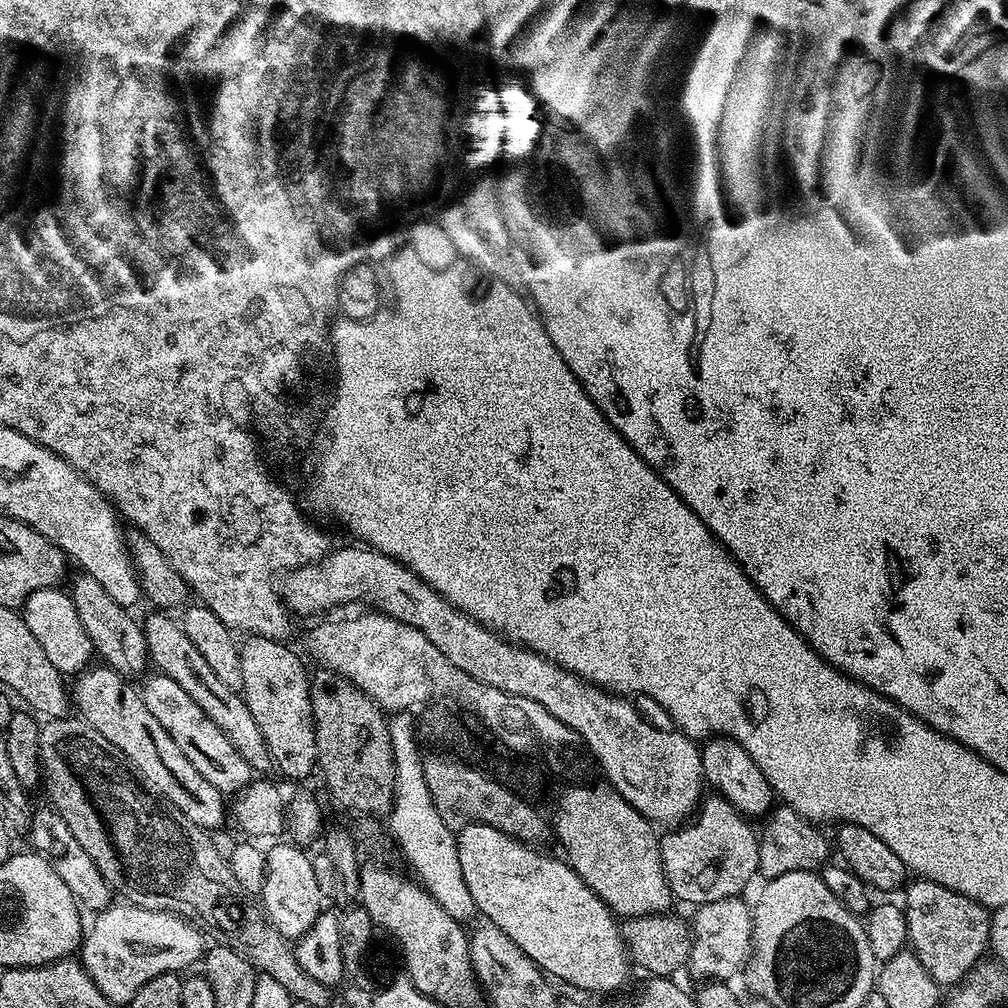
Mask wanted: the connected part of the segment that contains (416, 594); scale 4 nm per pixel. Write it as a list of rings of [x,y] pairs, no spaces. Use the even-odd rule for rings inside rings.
[[[359,547],[340,548],[337,552],[335,549],[314,564],[301,564],[300,567],[291,569],[283,577],[285,580],[284,588],[282,584],[282,599],[285,605],[293,613],[301,612],[302,615],[308,616],[311,612],[324,612],[327,608],[338,607],[339,604],[356,604],[359,600],[365,600],[368,606],[383,616],[401,620],[422,630],[422,634],[426,634],[426,638],[430,638],[430,642],[434,642],[434,646],[438,646],[438,650],[446,654],[448,661],[458,666],[458,670],[466,670],[470,678],[486,686],[497,687],[508,695],[538,702],[554,718],[565,723],[570,730],[576,731],[583,747],[587,749],[590,756],[592,751],[593,758],[600,763],[600,768],[604,771],[603,779],[611,784],[615,792],[622,794],[622,798],[626,798],[626,802],[630,802],[634,810],[638,810],[647,820],[651,820],[653,825],[676,826],[687,821],[697,811],[706,792],[706,781],[700,757],[701,745],[691,736],[686,736],[679,730],[667,732],[664,728],[655,728],[646,717],[640,716],[639,710],[628,701],[631,699],[591,684],[589,680],[584,680],[581,676],[575,676],[573,672],[558,667],[553,660],[547,660],[545,656],[540,656],[528,648],[521,648],[519,644],[504,639],[499,632],[485,628],[466,613],[457,610],[451,602],[438,595],[423,578],[402,562],[374,548]]]

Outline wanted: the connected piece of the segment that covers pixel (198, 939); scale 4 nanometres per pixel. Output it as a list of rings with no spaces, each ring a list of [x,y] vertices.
[[[116,902],[95,913],[92,919],[92,932],[85,931],[82,936],[82,947],[78,959],[90,974],[94,986],[110,1001],[113,1006],[126,1006],[150,982],[150,978],[158,978],[158,974],[167,972],[183,973],[192,963],[199,961],[206,951],[204,936],[193,921],[183,916],[175,916],[173,912],[155,912],[149,908],[139,908],[137,904]]]

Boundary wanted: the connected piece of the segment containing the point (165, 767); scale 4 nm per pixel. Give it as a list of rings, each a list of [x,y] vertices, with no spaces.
[[[107,666],[89,667],[75,677],[76,685],[71,685],[70,700],[80,712],[79,719],[86,721],[106,742],[110,742],[121,752],[124,759],[134,769],[135,775],[161,800],[176,807],[183,816],[190,818],[194,826],[205,830],[220,830],[224,824],[225,793],[219,792],[190,763],[190,758],[178,750],[178,745],[170,734],[158,723],[158,718],[146,710],[146,702],[135,683],[119,676]]]

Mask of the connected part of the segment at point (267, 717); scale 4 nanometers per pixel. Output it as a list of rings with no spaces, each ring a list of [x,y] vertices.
[[[249,635],[248,640],[245,644],[241,643],[239,645],[240,651],[240,660],[241,660],[241,670],[242,670],[242,695],[246,706],[250,706],[250,714],[254,714],[254,722],[258,722],[258,730],[262,734],[262,738],[266,742],[266,746],[270,750],[272,755],[272,762],[275,768],[275,771],[278,773],[281,772],[284,776],[289,776],[292,780],[304,780],[307,778],[311,772],[314,772],[314,769],[317,767],[316,763],[316,723],[312,717],[312,703],[310,702],[310,690],[308,689],[308,682],[310,679],[309,669],[304,669],[304,664],[287,648],[287,643],[271,640],[265,636],[254,636]]]

